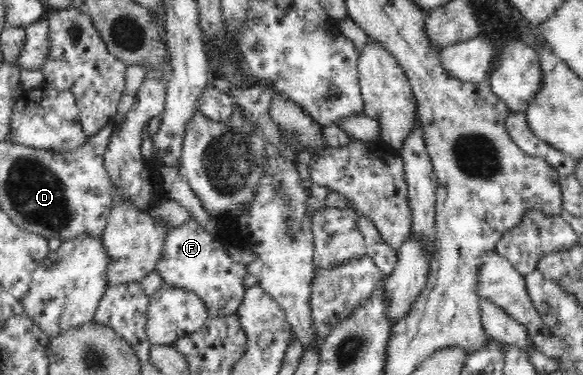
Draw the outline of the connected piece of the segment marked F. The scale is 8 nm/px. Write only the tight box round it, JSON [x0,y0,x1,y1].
[155,218,248,318]

